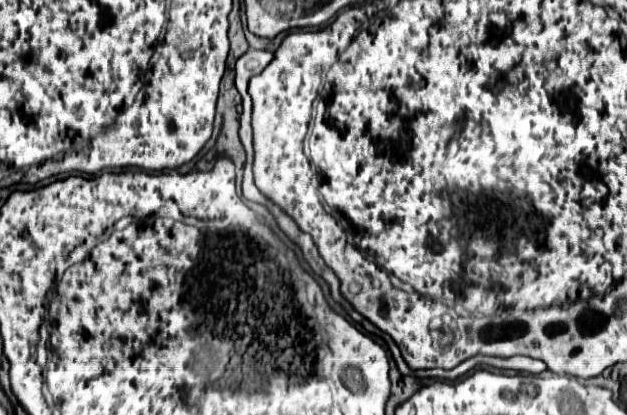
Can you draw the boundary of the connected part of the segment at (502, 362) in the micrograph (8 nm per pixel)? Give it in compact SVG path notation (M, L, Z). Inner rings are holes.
M471 356L465 362L461 362L459 366L455 366L453 370L417 370L411 372L409 376L417 376L417 378L441 378L441 380L457 380L459 376L467 374L469 370L473 370L475 366L493 366L493 368L505 368L505 370L517 370L517 372L531 372L531 374L539 374L543 372L547 366L541 360L535 358L527 358L527 356L511 356L511 358L499 358L499 356Z

